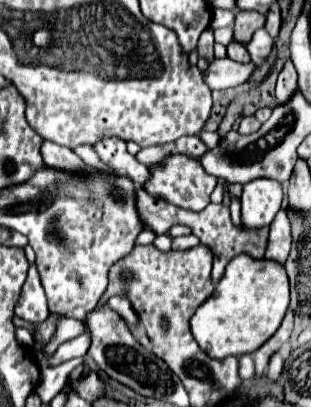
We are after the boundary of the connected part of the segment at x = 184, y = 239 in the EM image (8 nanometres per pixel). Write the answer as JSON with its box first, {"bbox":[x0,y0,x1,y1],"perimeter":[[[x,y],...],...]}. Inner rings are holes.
{"bbox":[173,234,199,250],"perimeter":[[[189,234],[189,236],[179,236],[179,238],[173,238],[173,250],[187,250],[187,248],[193,248],[199,244],[199,238]]]}

